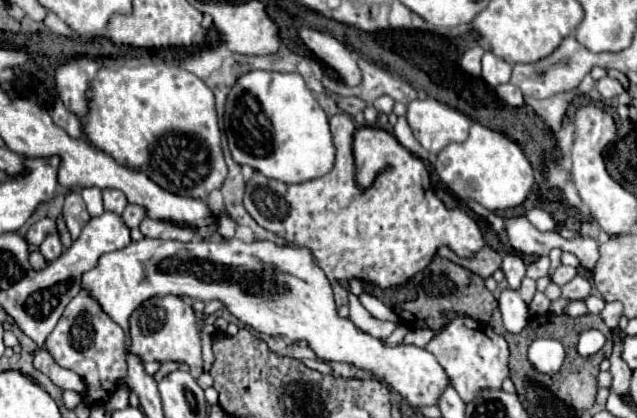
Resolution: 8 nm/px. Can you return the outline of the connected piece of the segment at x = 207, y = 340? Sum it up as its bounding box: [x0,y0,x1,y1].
[200,333,214,372]

